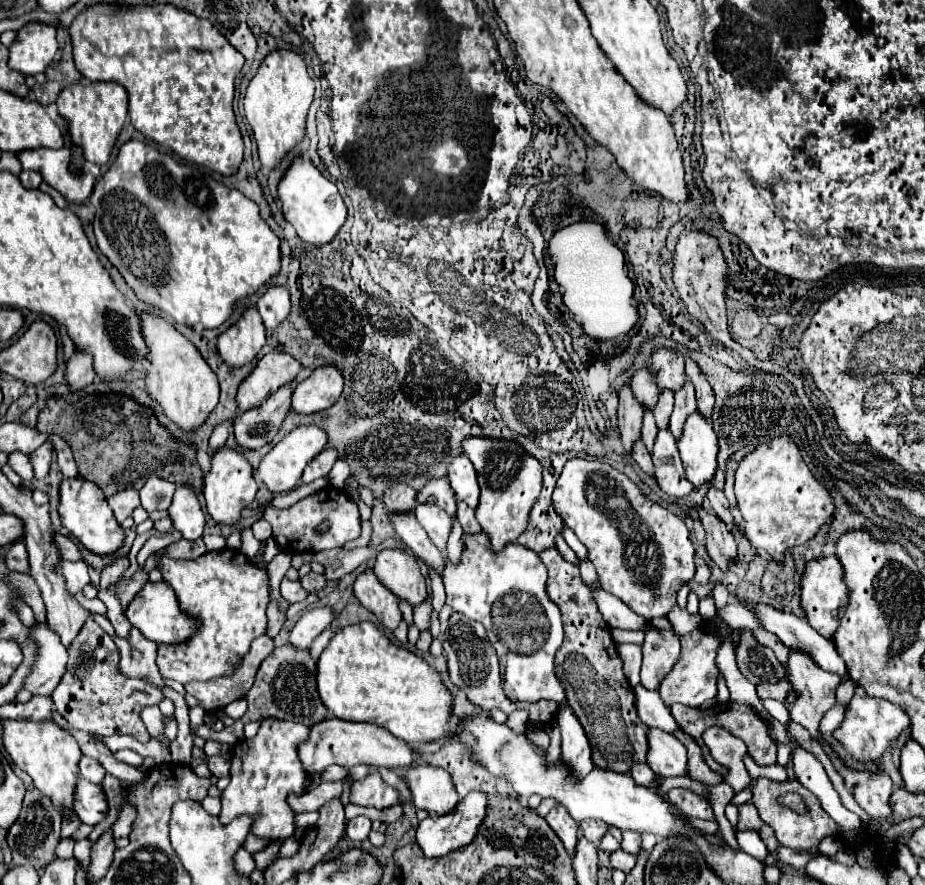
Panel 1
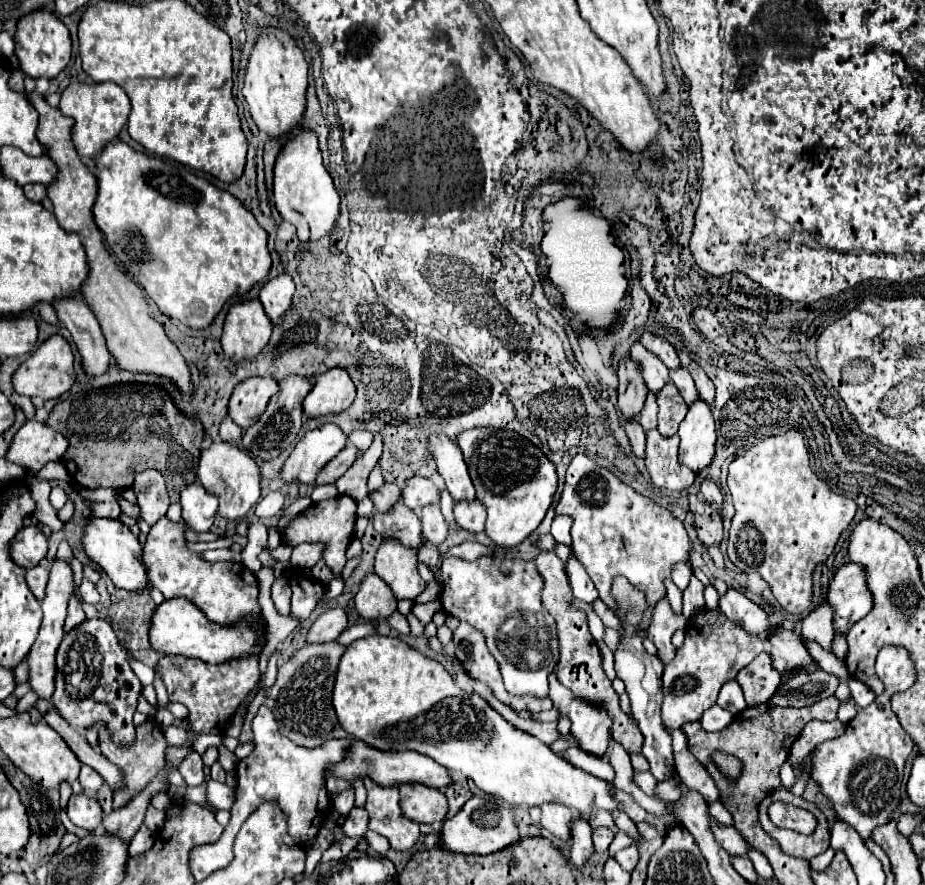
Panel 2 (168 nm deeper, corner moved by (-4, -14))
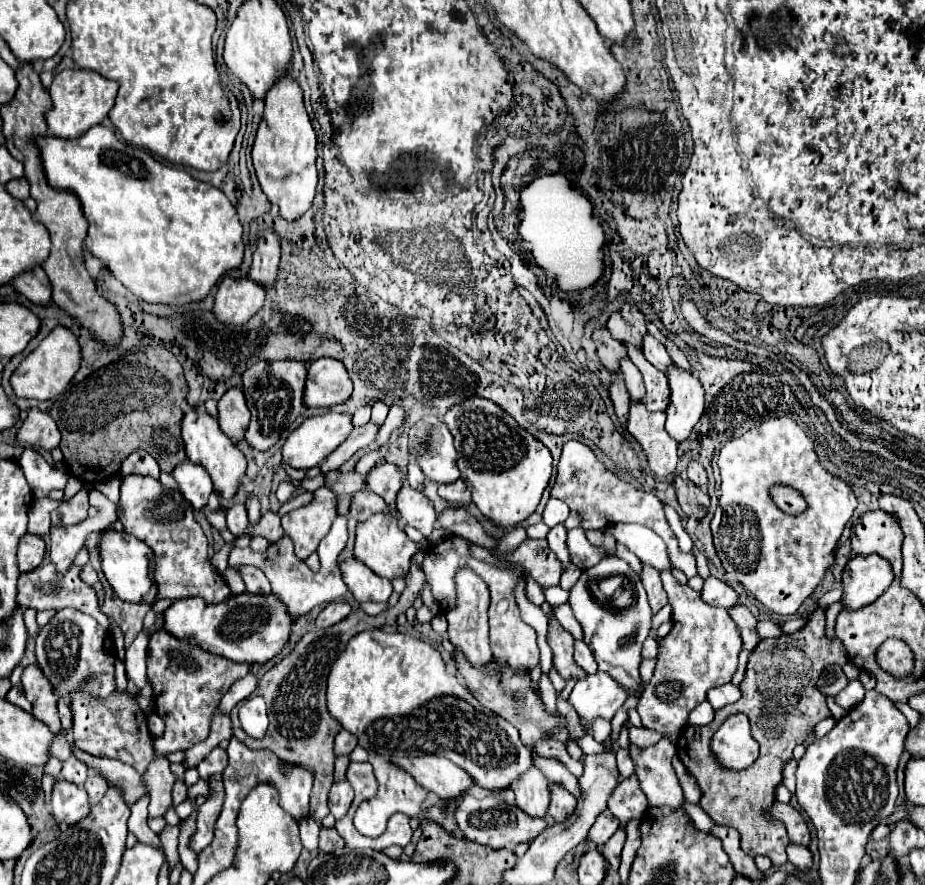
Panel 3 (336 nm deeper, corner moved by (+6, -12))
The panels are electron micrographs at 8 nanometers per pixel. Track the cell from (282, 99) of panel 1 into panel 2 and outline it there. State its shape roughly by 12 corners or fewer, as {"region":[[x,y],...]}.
{"region":[[261,32],[243,96],[257,128],[289,136],[307,108],[307,62]]}

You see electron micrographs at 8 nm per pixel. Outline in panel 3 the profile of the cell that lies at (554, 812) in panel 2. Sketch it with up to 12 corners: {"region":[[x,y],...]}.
{"region":[[537,770],[517,778],[515,804],[543,818],[549,806],[549,780]]}

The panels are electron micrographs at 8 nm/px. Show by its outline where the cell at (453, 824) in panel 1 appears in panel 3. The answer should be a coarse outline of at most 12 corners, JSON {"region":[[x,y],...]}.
{"region":[[467,794],[455,820],[491,848],[531,842],[547,826],[495,794]]}

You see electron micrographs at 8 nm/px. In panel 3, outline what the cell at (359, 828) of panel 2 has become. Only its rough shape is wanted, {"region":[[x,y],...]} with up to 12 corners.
{"region":[[347,780],[329,790],[329,810],[335,820],[345,816],[353,802]]}

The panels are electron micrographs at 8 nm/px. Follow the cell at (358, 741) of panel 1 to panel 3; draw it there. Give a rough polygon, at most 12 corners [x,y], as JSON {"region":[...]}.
{"region":[[443,756],[393,758],[441,800],[459,798],[473,778]]}

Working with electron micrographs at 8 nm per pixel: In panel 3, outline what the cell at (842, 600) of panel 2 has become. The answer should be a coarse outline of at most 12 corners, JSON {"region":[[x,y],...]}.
{"region":[[855,556],[843,574],[847,610],[875,602],[893,582],[889,560]]}

